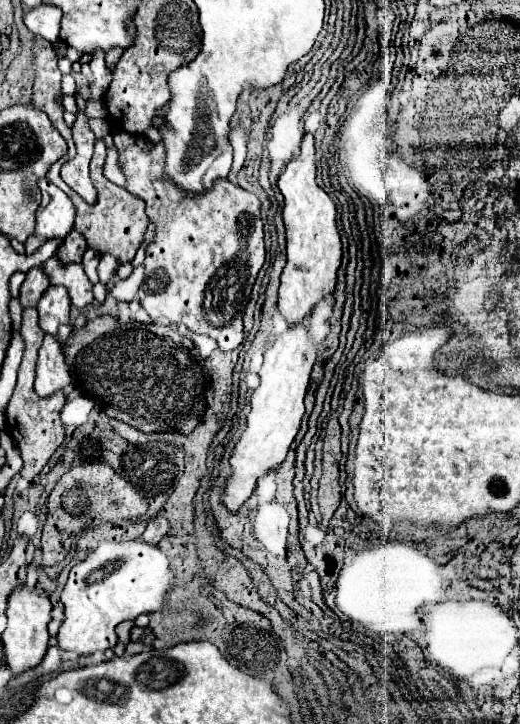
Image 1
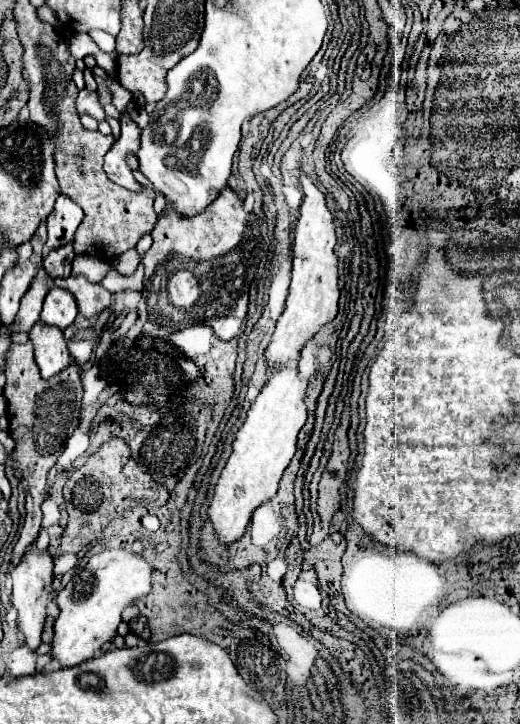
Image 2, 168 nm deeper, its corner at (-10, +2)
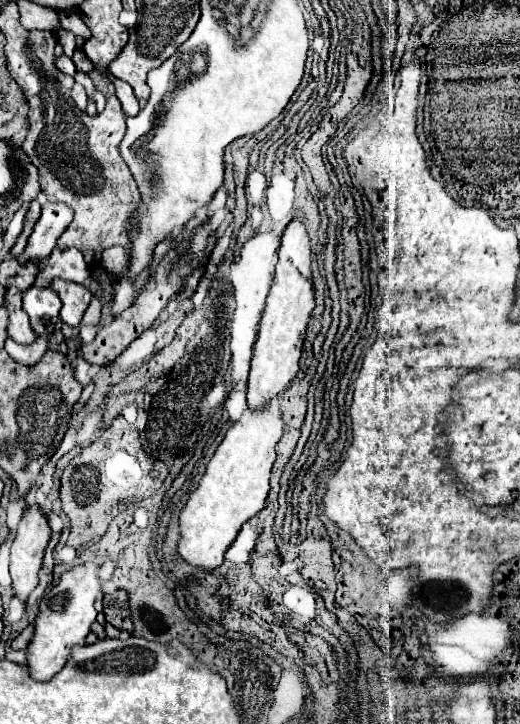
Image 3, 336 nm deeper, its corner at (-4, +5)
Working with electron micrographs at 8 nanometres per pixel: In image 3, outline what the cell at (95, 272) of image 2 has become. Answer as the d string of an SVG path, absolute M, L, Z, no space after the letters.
M54 249L50 253L50 257L44 261L44 267L40 269L34 285L48 287L52 283L52 279L56 279L56 277L66 279L66 281L74 281L74 283L84 283L90 277L90 267L86 265L80 251Z

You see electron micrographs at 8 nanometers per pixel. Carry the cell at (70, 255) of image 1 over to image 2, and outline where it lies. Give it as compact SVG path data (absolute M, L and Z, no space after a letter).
M66 244L66 246L58 248L58 250L52 250L44 258L42 266L50 274L50 278L58 278L58 276L60 278L68 278L72 274L72 260L74 258L76 258L74 246L72 244Z

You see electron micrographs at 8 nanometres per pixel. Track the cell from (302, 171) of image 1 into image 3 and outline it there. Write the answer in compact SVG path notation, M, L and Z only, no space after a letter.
M292 221L282 233L282 243L278 249L278 263L274 271L274 281L266 297L266 305L260 319L258 341L254 345L252 367L248 377L248 407L262 409L278 393L282 393L298 373L298 361L302 353L304 333L314 309L314 289L312 289L312 249L306 227L302 221Z

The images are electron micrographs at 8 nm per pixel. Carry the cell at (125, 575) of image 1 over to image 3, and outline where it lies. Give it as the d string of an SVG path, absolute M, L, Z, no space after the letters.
M96 563L78 565L66 571L52 589L46 589L40 601L40 611L34 619L34 635L26 647L26 669L34 681L50 681L66 665L72 647L84 645L84 639L90 633L90 625L98 615L94 601L98 595L102 595L98 569L100 567Z

